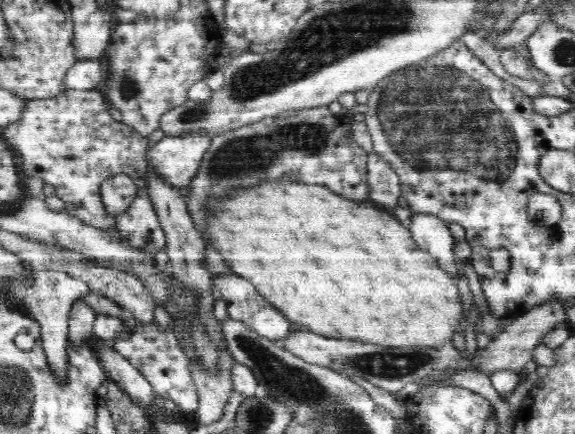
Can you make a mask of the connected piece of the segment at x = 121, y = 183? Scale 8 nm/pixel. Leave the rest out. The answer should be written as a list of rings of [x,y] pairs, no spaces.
[[[118,174],[107,178],[99,188],[101,202],[111,217],[121,216],[129,208],[137,193],[130,176]]]

